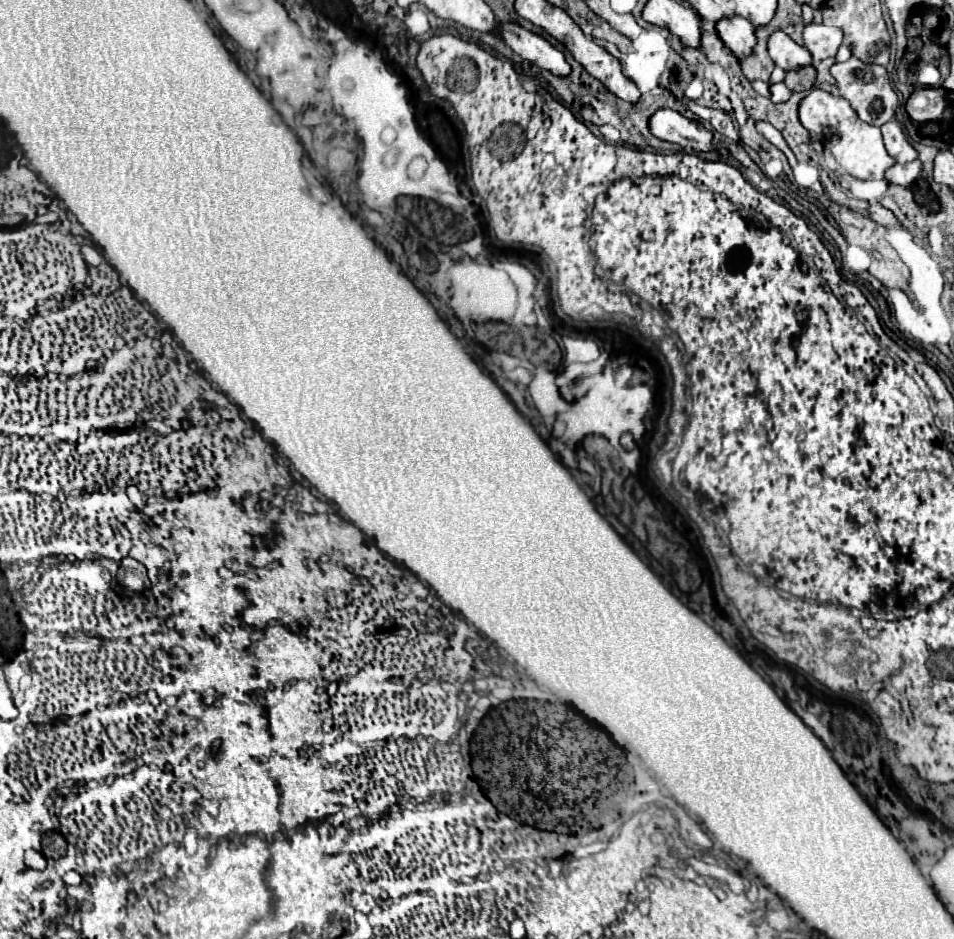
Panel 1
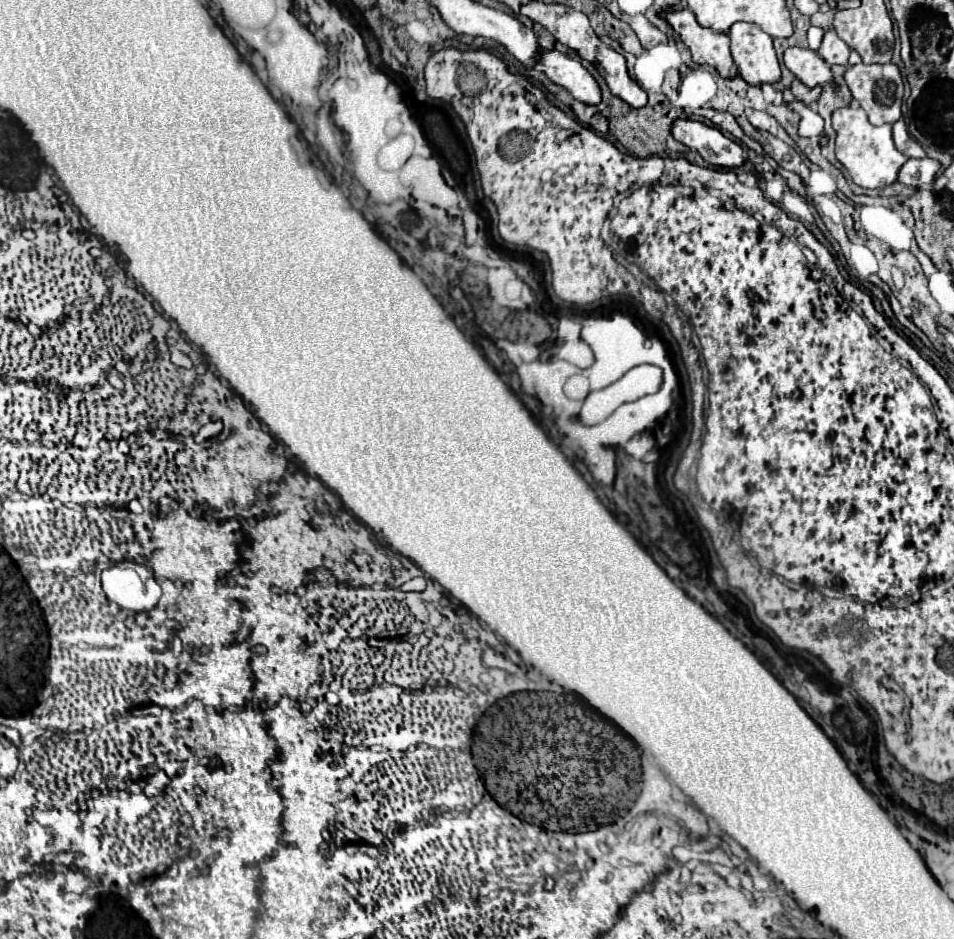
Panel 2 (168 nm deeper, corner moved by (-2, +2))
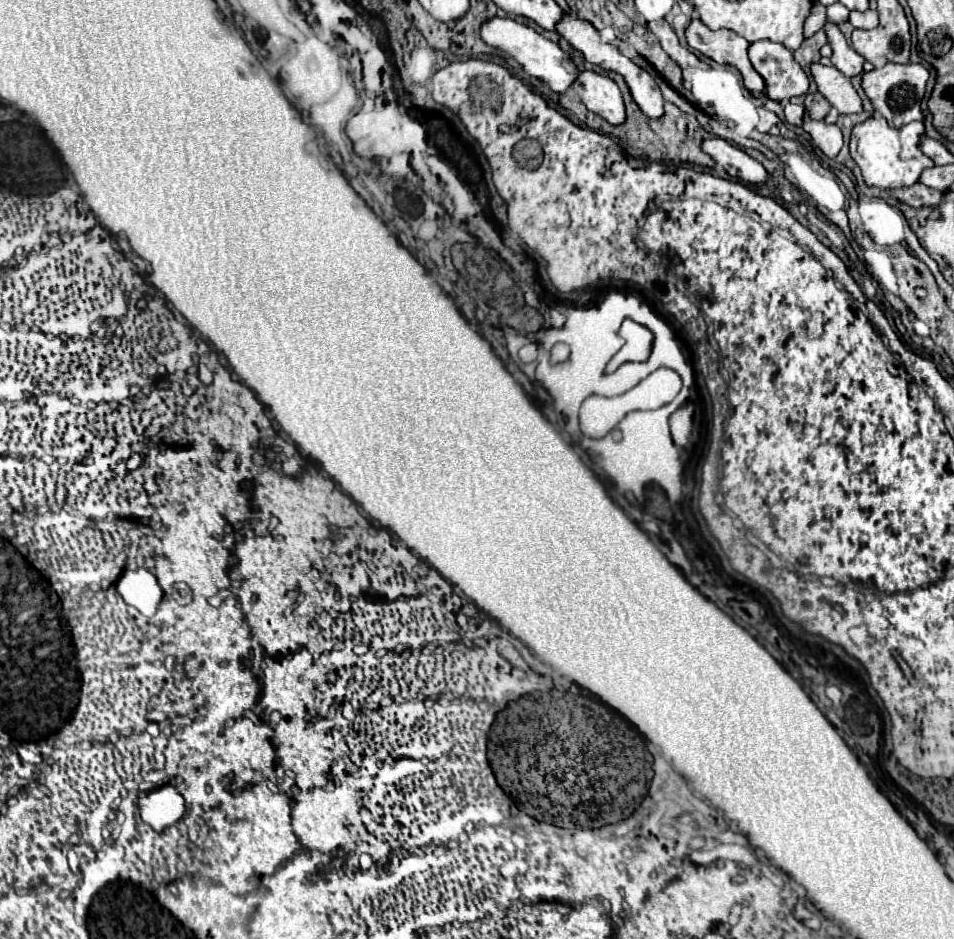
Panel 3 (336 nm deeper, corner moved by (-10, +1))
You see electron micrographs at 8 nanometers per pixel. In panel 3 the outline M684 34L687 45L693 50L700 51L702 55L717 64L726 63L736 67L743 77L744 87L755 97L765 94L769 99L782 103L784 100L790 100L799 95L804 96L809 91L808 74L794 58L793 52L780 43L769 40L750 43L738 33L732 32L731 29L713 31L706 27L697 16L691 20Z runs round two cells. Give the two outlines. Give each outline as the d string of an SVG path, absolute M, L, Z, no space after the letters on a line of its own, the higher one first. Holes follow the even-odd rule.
M695 16L685 31L687 45L693 50L712 59L717 64L733 65L742 75L744 87L755 97L764 94L763 77L759 76L749 60L748 50L752 44L744 37L734 33L731 29L713 31L706 27L700 18Z
M760 40L748 50L749 60L759 76L763 77L764 94L773 101L784 102L809 91L809 77L803 67L780 43Z

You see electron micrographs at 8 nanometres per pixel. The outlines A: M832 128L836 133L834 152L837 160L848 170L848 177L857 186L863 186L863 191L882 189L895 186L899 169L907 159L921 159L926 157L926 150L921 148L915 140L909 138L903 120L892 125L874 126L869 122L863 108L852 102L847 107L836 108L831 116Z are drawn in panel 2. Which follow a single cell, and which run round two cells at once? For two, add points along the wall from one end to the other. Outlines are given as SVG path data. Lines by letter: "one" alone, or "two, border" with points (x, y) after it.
A: two, border (892, 125), (892, 141), (908, 158)

